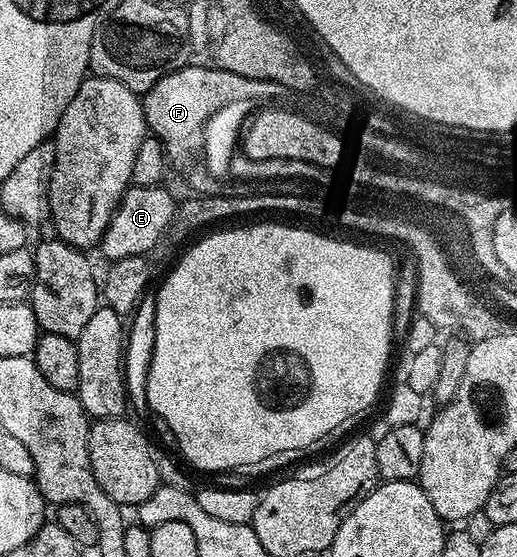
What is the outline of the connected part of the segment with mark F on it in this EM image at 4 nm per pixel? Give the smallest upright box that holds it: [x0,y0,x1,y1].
[143,64,286,195]

